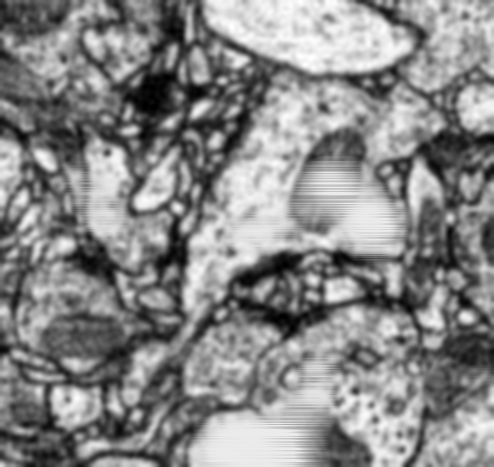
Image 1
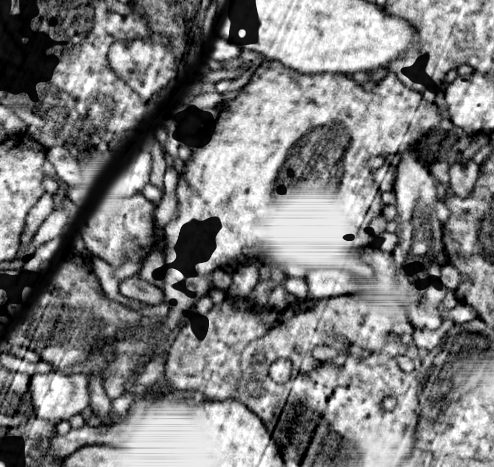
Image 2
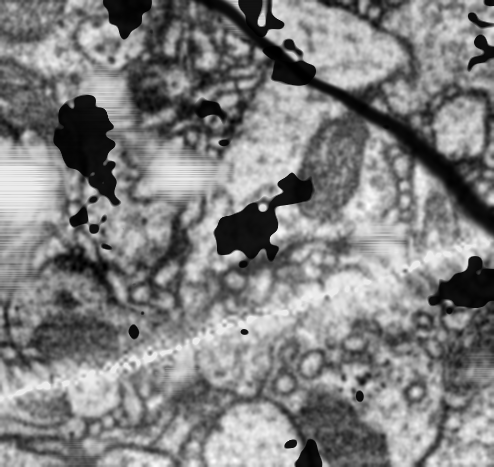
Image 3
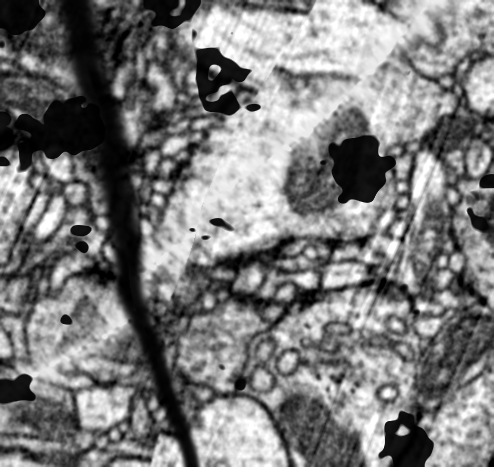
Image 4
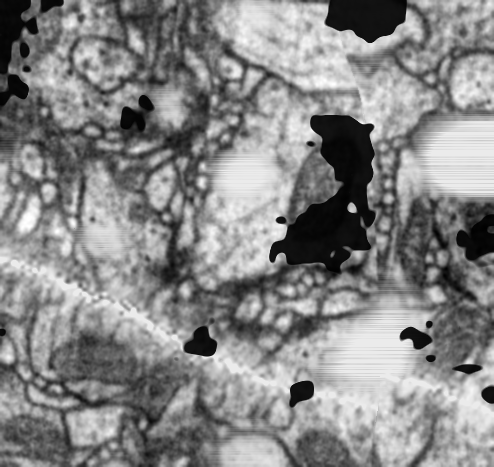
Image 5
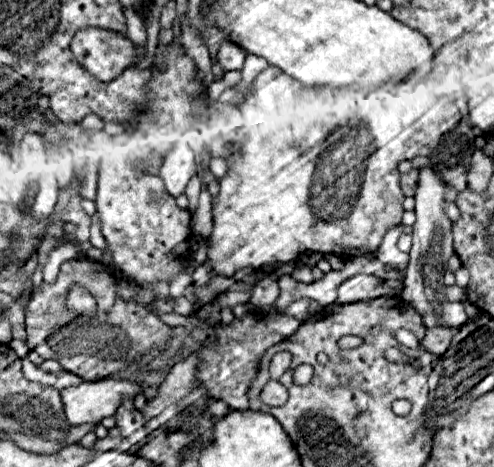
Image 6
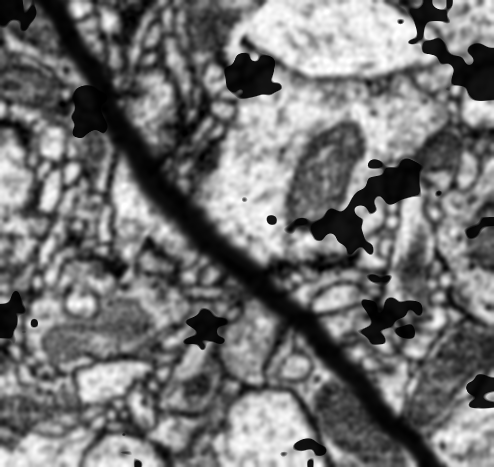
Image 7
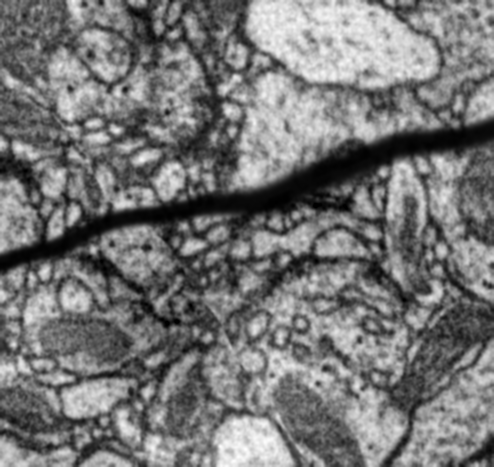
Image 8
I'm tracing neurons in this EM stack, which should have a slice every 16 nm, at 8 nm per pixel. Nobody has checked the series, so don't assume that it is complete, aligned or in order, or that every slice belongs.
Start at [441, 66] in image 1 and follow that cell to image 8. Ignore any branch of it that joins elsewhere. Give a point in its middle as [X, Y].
[476, 13]

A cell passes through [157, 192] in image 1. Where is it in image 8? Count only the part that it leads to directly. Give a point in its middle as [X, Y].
[172, 176]

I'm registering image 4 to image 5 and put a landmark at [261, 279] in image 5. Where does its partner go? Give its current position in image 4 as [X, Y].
[258, 253]

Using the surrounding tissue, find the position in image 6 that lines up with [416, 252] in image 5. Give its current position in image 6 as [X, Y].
[436, 271]

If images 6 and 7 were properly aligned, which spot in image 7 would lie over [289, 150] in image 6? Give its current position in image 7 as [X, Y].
[268, 157]

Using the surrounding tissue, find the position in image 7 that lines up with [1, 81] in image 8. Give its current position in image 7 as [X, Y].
[1, 44]

